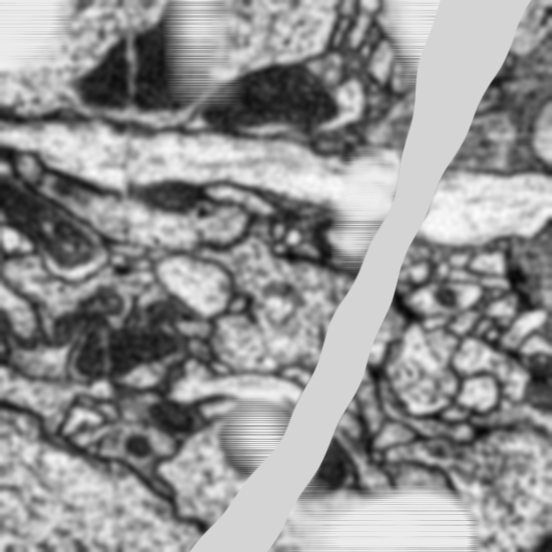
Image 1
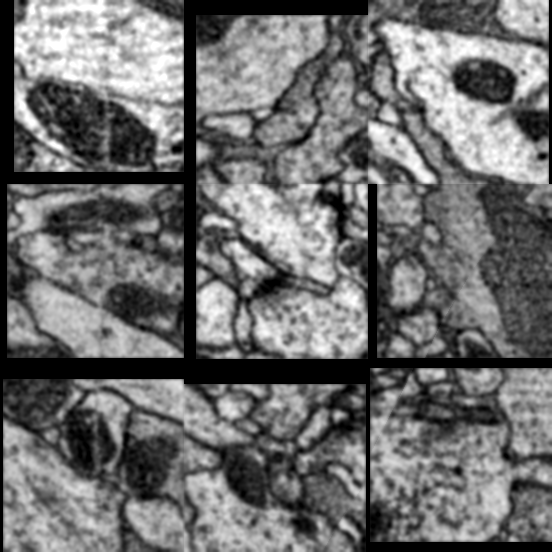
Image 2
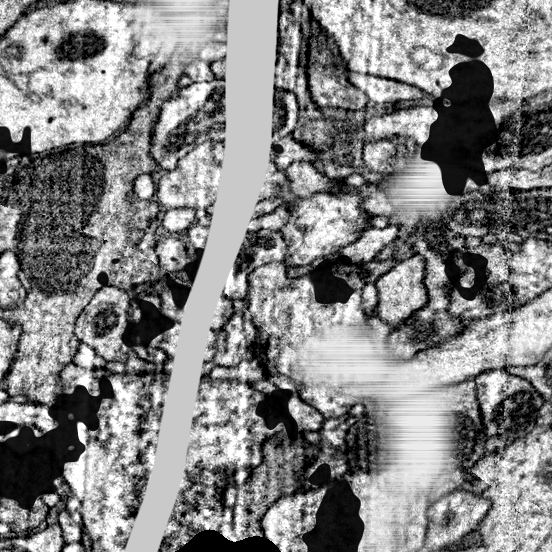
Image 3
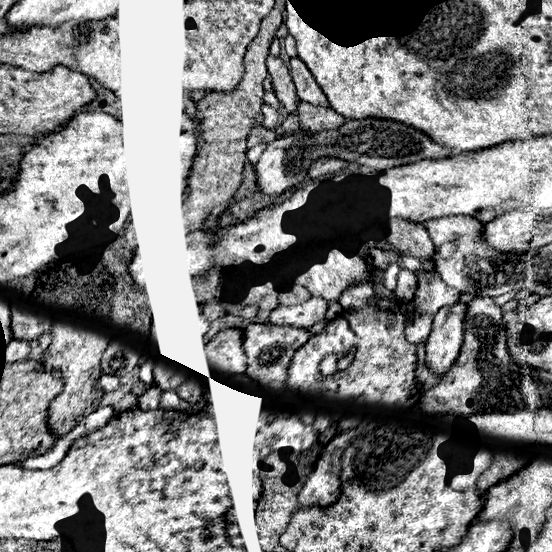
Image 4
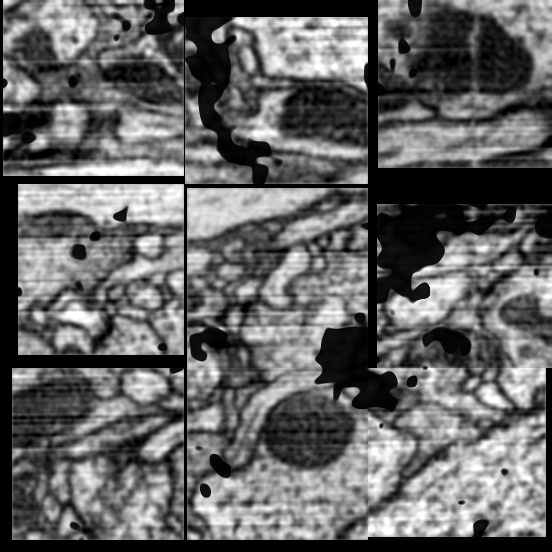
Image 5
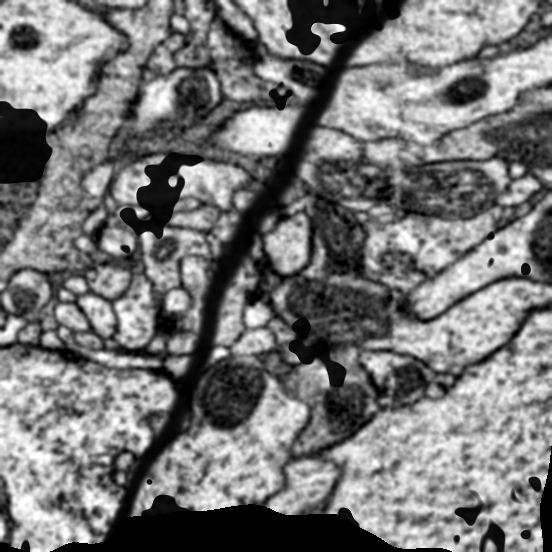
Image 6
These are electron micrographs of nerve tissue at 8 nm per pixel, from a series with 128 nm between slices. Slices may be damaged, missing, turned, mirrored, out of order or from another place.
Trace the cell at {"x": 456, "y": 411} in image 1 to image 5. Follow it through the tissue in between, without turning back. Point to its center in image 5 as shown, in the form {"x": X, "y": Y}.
{"x": 176, "y": 404}

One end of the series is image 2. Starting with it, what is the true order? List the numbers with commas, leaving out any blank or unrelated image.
2, 3, 6, 4, 1, 5

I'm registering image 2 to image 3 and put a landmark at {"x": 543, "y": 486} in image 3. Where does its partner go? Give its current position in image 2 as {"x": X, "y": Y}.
{"x": 50, "y": 508}

